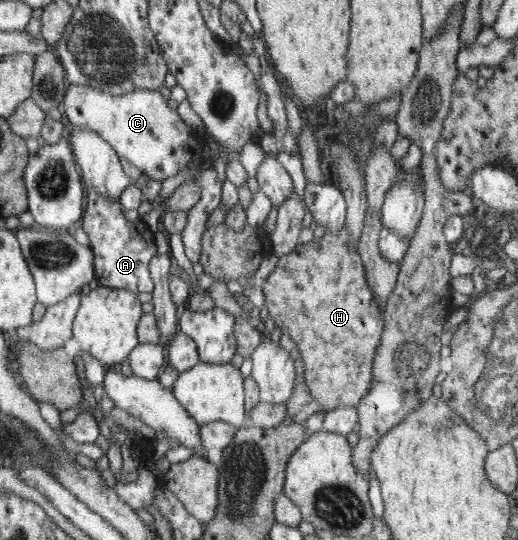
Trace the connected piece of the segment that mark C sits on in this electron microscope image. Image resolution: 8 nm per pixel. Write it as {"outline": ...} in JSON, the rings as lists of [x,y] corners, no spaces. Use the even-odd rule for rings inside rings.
{"outline":[[[71,83],[67,86],[62,102],[64,118],[68,124],[96,132],[112,146],[121,160],[127,160],[150,178],[163,182],[167,177],[178,175],[182,171],[182,167],[186,167],[186,165],[198,170],[199,174],[196,174],[193,180],[186,183],[193,182],[199,187],[200,201],[195,206],[195,210],[188,213],[185,229],[181,233],[185,255],[190,262],[196,263],[202,257],[202,237],[207,229],[206,224],[211,221],[212,213],[221,205],[221,186],[223,183],[218,180],[214,165],[210,161],[202,159],[207,137],[204,133],[193,133],[188,125],[178,117],[178,113],[166,105],[166,101],[158,90],[153,89],[137,89],[137,91],[122,95],[112,95],[108,91],[95,89],[89,85]]]}

